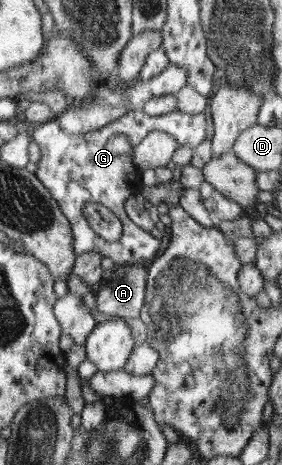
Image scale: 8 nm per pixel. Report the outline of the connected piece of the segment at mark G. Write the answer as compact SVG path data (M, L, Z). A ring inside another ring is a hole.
M130 110L124 117L120 117L118 121L112 121L112 123L108 123L108 125L97 129L98 131L86 134L66 134L59 128L56 121L30 127L30 137L32 141L40 147L40 152L42 153L42 157L40 157L40 161L37 163L35 176L58 202L58 207L60 207L64 217L68 219L74 236L74 249L77 256L87 251L93 251L99 253L101 256L109 257L116 265L149 263L154 260L154 257L158 255L158 251L160 251L160 243L164 239L158 239L150 234L150 232L135 225L128 218L124 209L125 201L131 195L140 193L144 187L140 171L134 165L132 157L130 157L130 149L138 148L140 142L142 142L150 132L155 130L164 131L164 133L172 135L172 139L176 139L176 143L178 143L180 147L188 145L188 147L195 149L206 139L206 125L208 125L208 123L206 123L206 115L203 112L186 114L175 110L165 115L150 117L146 114ZM91 202L100 203L119 218L122 225L122 233L119 240L108 241L100 237L89 227L82 210L84 210L86 203Z

